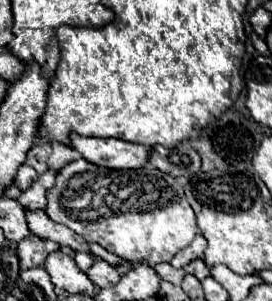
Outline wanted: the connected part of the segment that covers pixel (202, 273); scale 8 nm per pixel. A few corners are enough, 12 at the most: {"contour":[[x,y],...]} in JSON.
{"contour":[[201,259],[183,267],[185,275],[195,275],[203,281],[209,275],[209,267]]}

